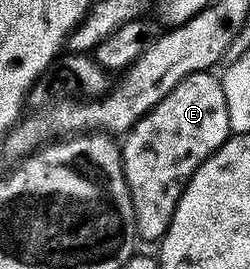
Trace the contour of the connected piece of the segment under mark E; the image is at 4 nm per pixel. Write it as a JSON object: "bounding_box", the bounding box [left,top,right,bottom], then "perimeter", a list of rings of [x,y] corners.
{"bounding_box":[120,71,233,244],"perimeter":[[[199,71],[186,77],[174,85],[174,89],[170,89],[170,93],[166,93],[166,97],[162,97],[162,101],[158,101],[158,105],[154,105],[154,109],[143,115],[123,136],[120,160],[134,205],[136,233],[143,242],[145,239],[155,244],[164,238],[190,177],[200,168],[202,161],[209,159],[233,134],[230,129],[230,113],[226,109],[226,93],[220,81],[221,76],[212,71]]]}

